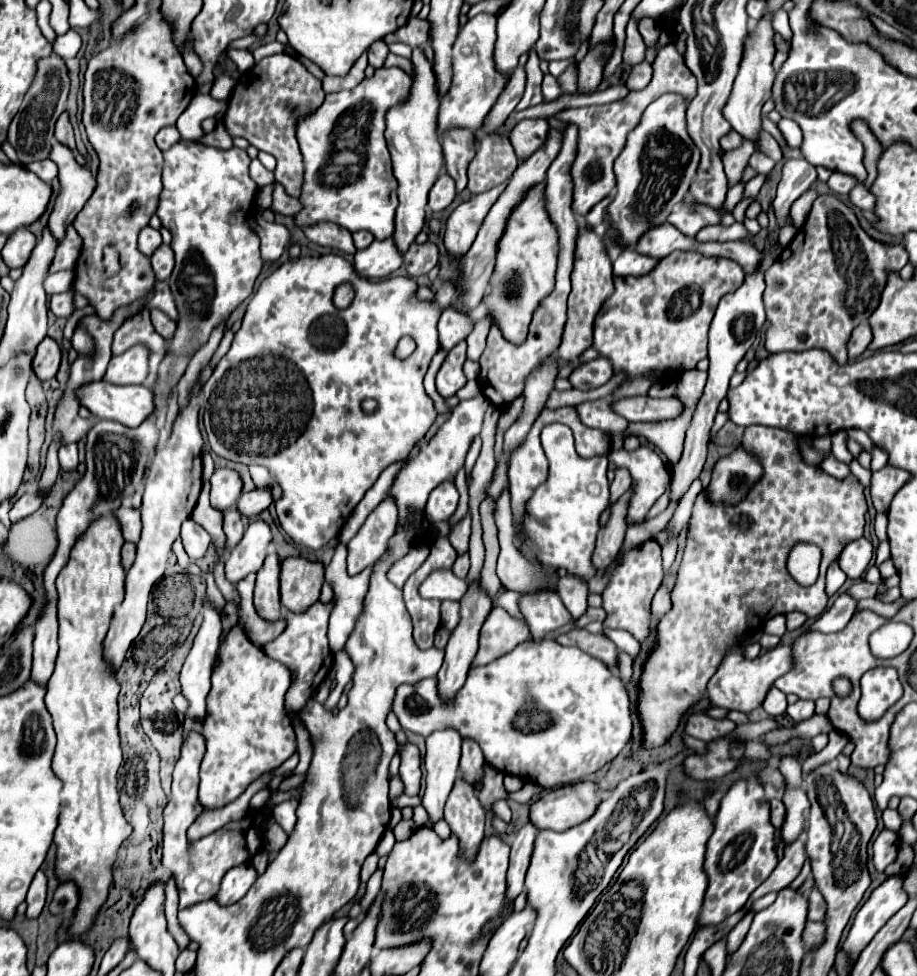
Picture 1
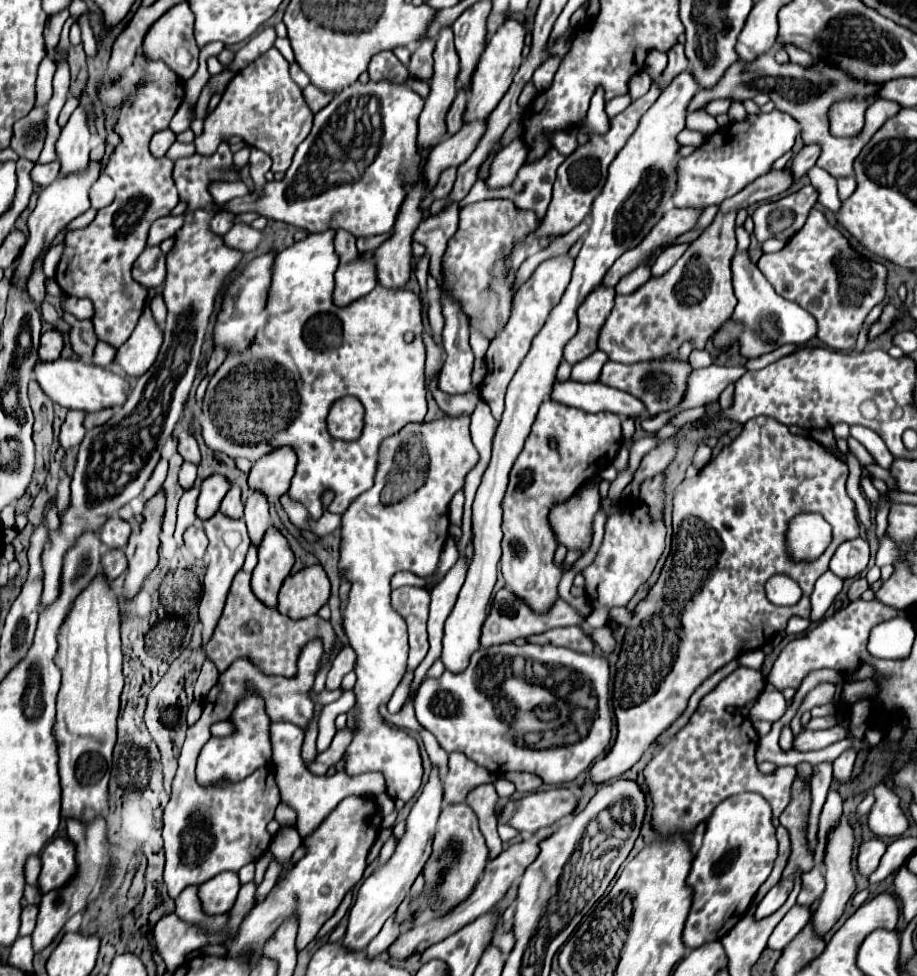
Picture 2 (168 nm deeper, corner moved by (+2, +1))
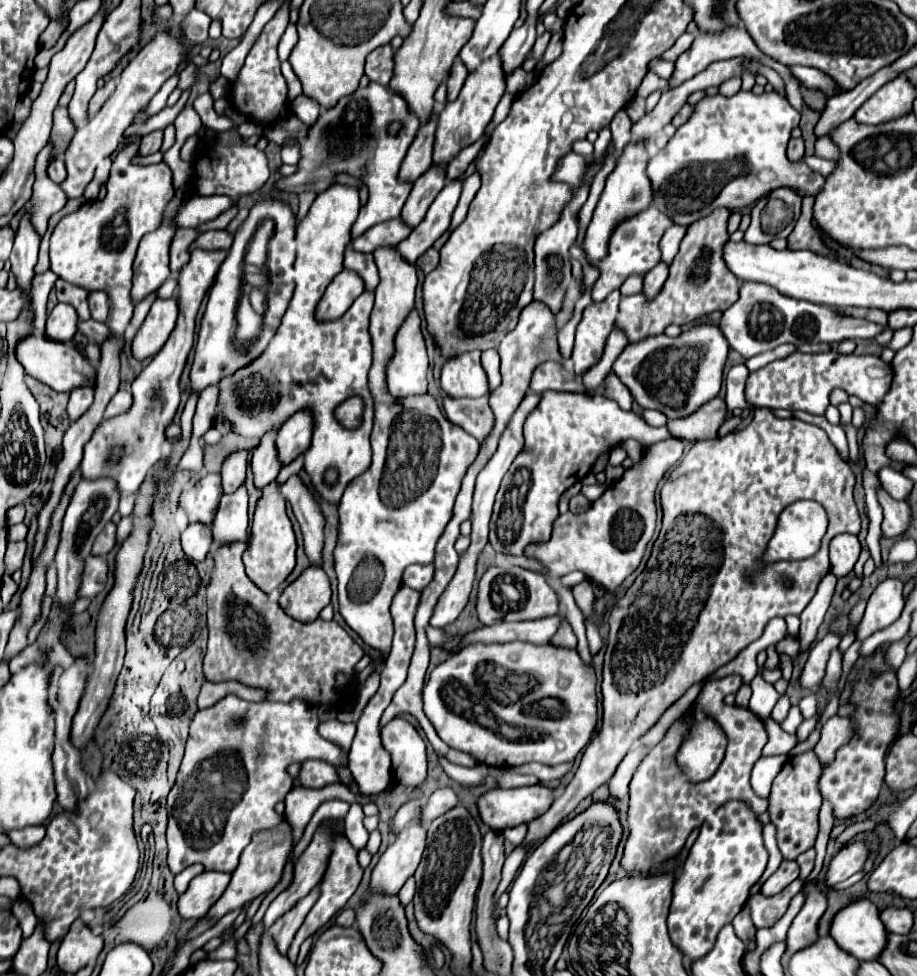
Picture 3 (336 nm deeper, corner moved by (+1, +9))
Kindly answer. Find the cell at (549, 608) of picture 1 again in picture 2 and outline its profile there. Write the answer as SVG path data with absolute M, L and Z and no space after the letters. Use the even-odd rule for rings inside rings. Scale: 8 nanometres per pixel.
M548 398L542 402L524 450L514 462L508 494L504 496L504 544L500 570L504 574L506 588L524 600L536 614L548 612L556 600L560 600L558 582L562 578L562 570L552 562L558 544L548 524L548 510L554 502L568 498L580 484L610 466L622 442L620 422L622 420L616 414L588 414ZM548 438L558 440L556 464L552 464L550 458Z

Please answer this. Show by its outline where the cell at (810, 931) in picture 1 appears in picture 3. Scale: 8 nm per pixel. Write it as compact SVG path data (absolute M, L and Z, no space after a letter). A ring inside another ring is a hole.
M797 878L795 882L791 882L785 890L781 890L775 896L763 896L763 894L753 896L749 900L749 906L751 906L751 916L753 916L755 928L773 926L785 914L785 910L789 908L791 898L797 892L801 892L801 888L803 888L803 880Z

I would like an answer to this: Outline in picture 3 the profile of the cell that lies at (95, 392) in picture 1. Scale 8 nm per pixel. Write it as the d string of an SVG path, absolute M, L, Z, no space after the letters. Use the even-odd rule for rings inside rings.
M27 334L15 346L15 358L21 362L25 372L57 392L71 392L73 386L81 386L81 382L95 384L95 368L87 362L87 358L67 342L45 338L45 334Z

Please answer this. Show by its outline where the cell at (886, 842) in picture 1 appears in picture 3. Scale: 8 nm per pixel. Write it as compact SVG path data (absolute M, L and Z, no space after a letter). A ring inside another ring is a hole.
M855 842L851 846L845 846L829 864L829 870L825 872L823 884L825 886L833 886L837 882L847 880L849 876L853 876L855 872L859 872L865 864L867 858L867 842Z

